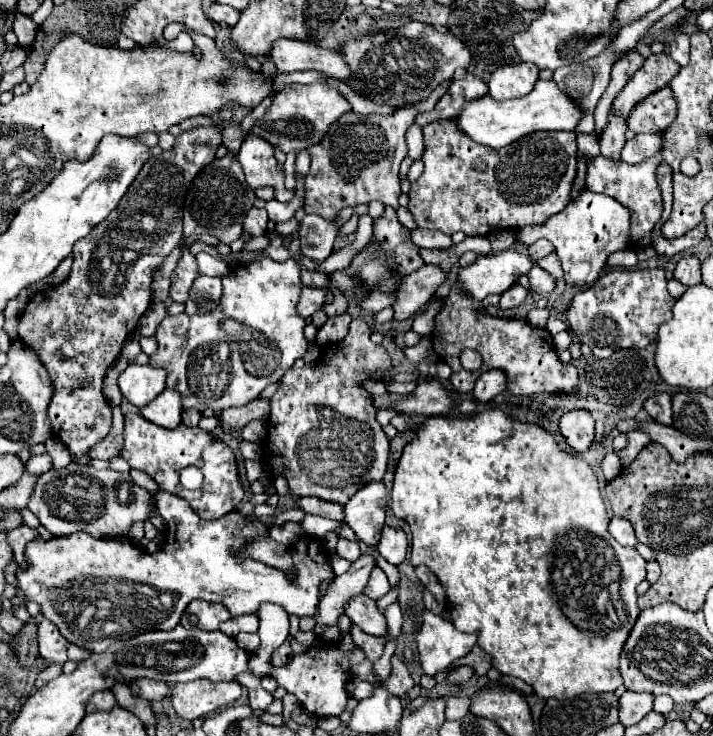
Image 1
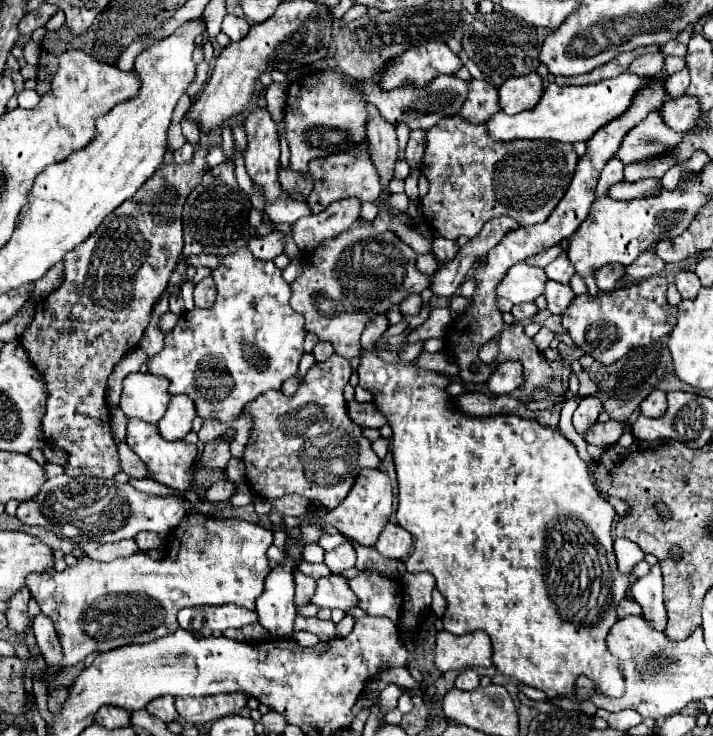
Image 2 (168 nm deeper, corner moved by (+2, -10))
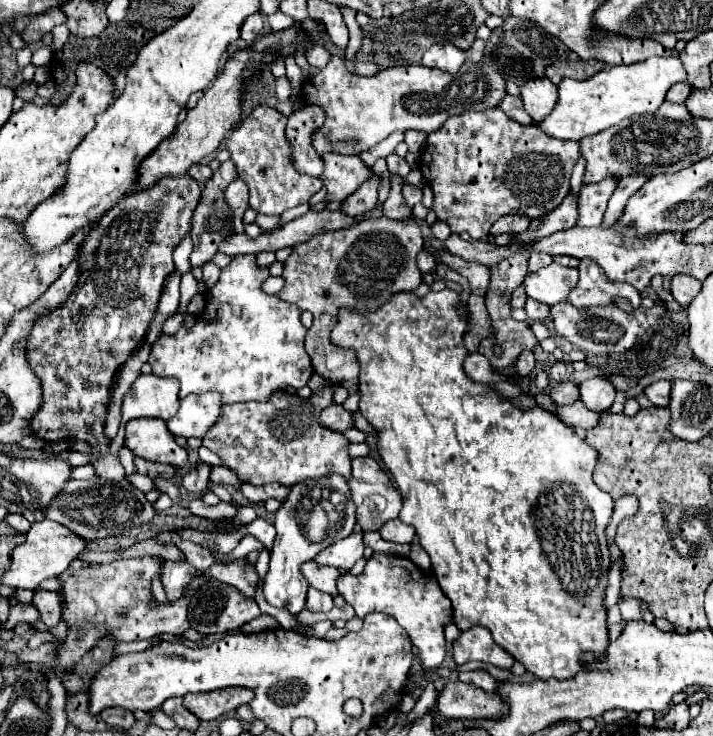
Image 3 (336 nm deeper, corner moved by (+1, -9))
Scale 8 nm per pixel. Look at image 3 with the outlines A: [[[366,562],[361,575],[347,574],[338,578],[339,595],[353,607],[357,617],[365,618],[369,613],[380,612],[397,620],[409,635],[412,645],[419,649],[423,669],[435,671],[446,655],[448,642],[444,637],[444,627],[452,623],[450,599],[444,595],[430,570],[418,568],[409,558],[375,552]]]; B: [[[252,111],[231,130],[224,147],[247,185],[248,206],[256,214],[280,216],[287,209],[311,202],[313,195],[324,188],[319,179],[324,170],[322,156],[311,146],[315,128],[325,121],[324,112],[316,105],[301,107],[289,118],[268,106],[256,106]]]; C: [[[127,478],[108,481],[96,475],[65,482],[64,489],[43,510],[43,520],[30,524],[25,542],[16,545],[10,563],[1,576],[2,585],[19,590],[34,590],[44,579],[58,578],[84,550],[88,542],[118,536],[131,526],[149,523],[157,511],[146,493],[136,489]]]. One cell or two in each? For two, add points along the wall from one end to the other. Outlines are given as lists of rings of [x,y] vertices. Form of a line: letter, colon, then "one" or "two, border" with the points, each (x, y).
A: one
B: two, border (288, 118), (285, 121), (285, 139), (289, 147), (292, 166), (299, 172), (318, 177)
C: two, border (44, 518), (63, 524), (80, 536), (86, 543)

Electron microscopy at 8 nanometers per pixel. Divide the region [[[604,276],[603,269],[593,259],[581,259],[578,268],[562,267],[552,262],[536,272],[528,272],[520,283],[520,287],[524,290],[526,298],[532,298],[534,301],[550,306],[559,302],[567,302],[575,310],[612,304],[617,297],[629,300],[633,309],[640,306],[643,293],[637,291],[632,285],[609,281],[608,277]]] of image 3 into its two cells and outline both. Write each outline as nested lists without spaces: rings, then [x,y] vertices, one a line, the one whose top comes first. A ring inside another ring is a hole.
[[[581,259],[578,273],[577,284],[564,299],[573,309],[612,304],[617,297],[629,300],[633,309],[640,306],[643,293],[632,285],[609,281],[608,277],[604,277],[603,269],[593,259]]]
[[[552,262],[536,272],[528,272],[520,287],[524,290],[526,298],[550,306],[556,305],[564,302],[566,294],[577,284],[578,275],[578,268],[562,267]]]

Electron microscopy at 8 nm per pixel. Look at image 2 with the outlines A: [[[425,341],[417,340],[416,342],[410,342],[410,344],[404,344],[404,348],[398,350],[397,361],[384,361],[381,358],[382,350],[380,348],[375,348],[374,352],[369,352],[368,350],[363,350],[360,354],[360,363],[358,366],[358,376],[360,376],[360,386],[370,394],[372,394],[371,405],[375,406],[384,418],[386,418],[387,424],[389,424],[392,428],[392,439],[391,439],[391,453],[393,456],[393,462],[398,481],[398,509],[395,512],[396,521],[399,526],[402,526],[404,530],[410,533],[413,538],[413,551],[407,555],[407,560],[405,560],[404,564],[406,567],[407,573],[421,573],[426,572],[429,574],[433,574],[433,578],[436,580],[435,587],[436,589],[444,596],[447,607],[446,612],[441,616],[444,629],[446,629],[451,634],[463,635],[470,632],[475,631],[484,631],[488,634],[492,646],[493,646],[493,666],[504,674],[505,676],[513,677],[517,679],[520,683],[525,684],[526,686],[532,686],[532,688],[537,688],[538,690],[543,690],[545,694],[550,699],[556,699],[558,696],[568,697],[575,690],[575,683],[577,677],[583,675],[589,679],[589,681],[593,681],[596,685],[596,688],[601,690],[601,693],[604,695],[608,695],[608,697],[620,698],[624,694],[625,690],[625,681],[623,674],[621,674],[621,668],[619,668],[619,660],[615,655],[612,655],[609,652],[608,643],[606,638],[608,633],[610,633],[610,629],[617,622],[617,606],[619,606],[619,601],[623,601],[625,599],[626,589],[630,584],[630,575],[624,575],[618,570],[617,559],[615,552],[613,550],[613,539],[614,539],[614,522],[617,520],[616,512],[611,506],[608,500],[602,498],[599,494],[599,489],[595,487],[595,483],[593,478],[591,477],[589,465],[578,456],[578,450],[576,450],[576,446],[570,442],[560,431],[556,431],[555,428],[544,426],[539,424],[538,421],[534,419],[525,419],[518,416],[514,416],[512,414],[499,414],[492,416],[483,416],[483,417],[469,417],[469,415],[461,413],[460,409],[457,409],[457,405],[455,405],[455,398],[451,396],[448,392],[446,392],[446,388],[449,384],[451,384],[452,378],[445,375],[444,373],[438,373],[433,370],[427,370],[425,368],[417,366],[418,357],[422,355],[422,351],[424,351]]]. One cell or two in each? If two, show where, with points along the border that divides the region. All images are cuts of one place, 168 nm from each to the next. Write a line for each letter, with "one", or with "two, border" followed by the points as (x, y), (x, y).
A: one

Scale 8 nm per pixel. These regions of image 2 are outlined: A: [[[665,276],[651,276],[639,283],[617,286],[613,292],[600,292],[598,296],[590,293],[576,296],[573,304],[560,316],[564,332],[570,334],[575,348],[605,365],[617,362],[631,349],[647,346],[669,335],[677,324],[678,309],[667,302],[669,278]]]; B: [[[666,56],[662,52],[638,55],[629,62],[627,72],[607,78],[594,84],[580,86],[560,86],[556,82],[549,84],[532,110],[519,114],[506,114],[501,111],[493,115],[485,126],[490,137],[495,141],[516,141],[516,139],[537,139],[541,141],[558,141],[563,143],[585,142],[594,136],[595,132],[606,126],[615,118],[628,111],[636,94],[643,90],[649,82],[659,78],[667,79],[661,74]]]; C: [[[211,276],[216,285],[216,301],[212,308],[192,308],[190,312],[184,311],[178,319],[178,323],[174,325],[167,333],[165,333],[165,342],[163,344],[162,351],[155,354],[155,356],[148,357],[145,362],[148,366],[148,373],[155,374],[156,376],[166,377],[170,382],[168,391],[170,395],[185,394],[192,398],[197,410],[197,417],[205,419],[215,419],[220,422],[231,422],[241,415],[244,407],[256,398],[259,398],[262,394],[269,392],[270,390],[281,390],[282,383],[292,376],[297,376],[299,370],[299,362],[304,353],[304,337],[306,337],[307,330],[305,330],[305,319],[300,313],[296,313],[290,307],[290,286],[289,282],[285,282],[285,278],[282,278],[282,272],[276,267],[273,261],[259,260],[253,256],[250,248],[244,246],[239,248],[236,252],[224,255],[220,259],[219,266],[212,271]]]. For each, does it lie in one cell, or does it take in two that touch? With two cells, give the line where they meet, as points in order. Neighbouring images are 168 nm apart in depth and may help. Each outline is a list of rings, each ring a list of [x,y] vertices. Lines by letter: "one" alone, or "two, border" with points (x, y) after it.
A: one
B: two, border (627, 72), (651, 75), (660, 73)
C: one

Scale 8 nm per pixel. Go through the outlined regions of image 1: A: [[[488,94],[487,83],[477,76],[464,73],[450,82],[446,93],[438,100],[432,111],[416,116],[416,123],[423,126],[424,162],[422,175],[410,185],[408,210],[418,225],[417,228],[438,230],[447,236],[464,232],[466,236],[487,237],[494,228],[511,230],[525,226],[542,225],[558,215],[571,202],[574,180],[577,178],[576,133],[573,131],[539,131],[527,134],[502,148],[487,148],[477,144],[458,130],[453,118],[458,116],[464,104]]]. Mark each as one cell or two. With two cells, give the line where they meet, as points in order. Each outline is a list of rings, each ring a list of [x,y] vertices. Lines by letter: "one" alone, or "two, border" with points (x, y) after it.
A: two, border (452, 120), (447, 118), (436, 119), (423, 127)

